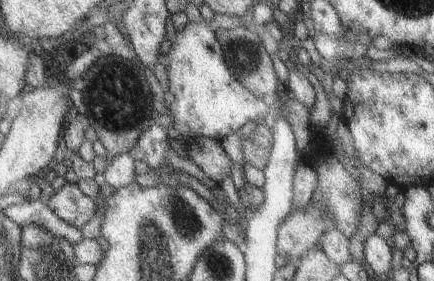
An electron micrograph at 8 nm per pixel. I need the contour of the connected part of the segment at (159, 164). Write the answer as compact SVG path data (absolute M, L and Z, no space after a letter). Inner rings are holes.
M152 122L138 135L127 153L134 160L142 160L152 170L160 170L166 162L168 143L165 128Z

